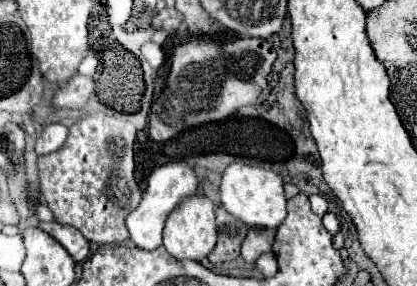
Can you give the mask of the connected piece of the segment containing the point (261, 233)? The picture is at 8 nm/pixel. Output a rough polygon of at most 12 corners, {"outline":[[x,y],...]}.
{"outline":[[249,229],[241,257],[253,263],[271,251],[275,229]]}

